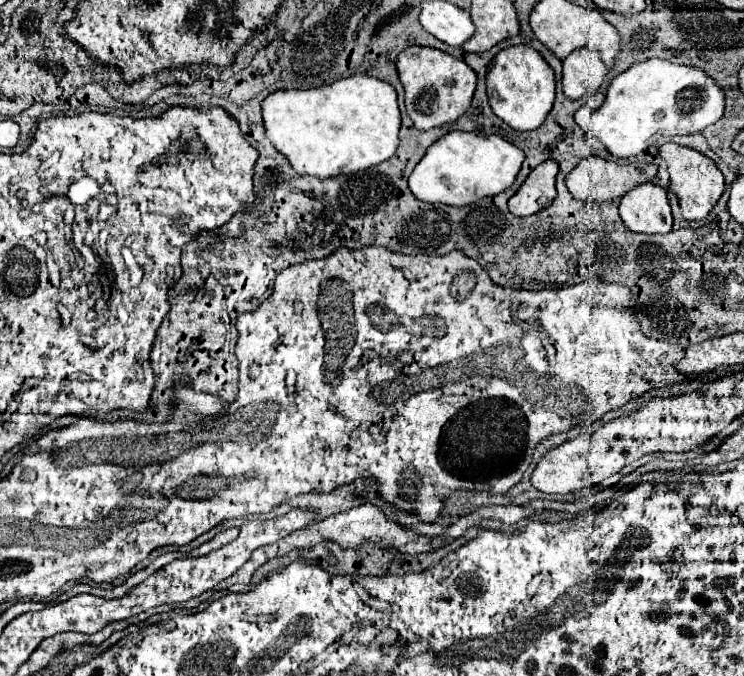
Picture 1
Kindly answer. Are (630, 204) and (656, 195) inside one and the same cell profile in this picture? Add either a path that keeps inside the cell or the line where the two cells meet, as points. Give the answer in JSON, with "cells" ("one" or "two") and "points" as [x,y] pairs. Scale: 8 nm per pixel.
{"cells":"one","points":[[643,201]]}

